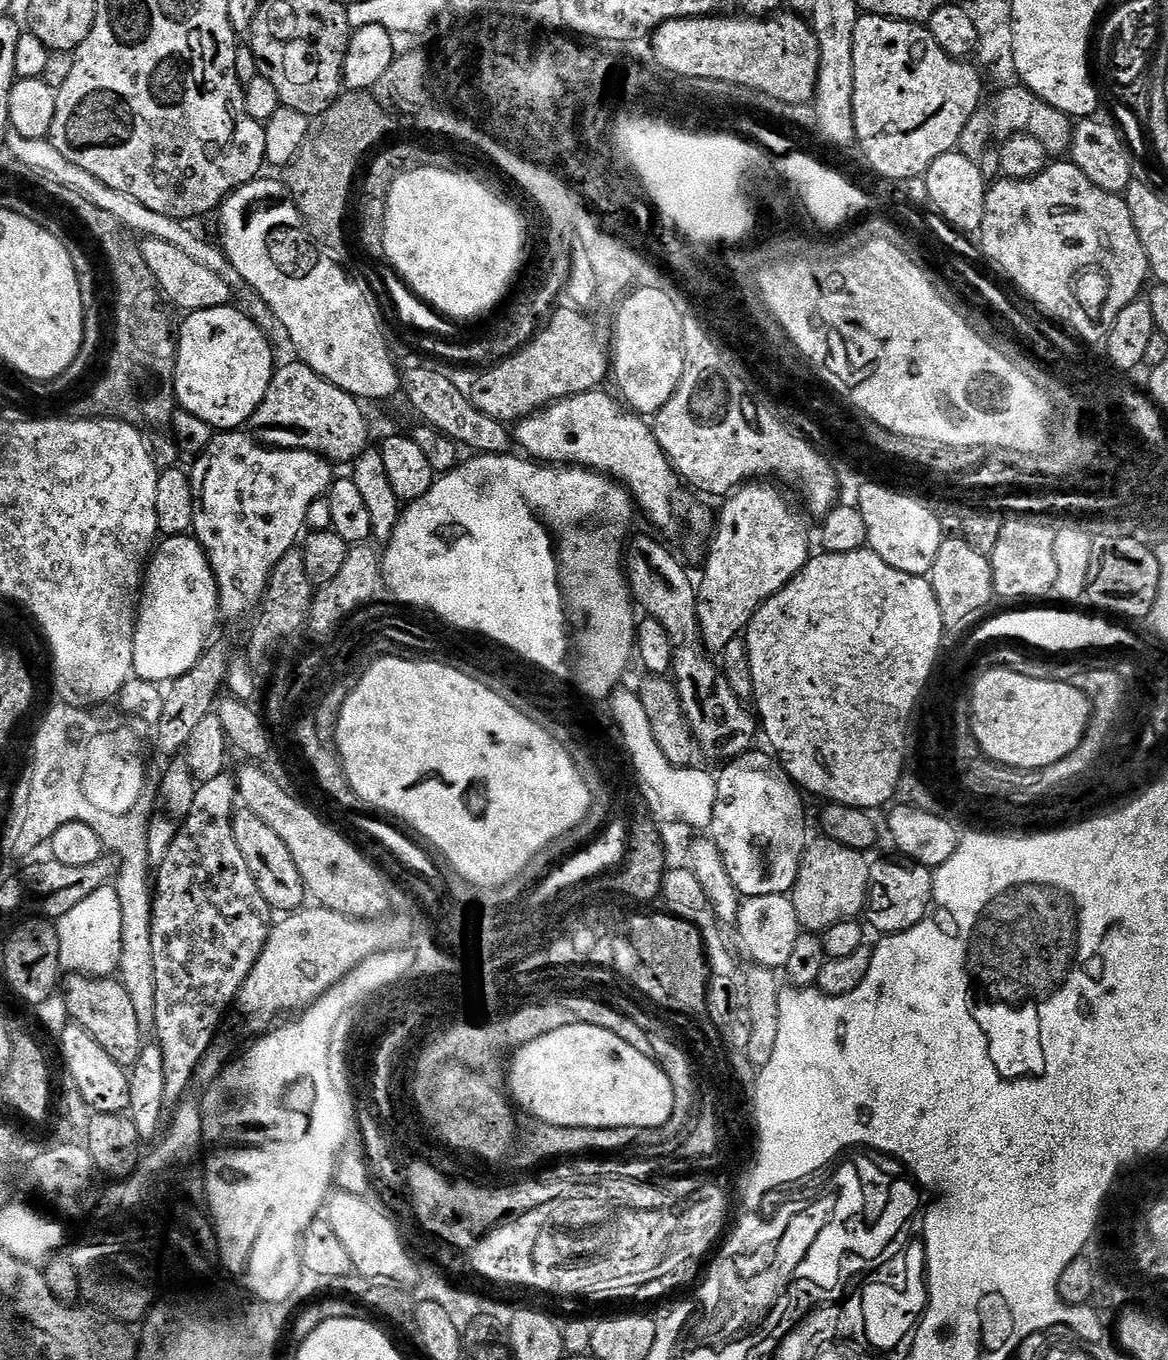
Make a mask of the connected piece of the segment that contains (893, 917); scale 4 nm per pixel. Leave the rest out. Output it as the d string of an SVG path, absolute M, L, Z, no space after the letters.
M904 858L897 859L880 860L868 870L866 917L880 934L905 932L918 926L933 906L933 869Z

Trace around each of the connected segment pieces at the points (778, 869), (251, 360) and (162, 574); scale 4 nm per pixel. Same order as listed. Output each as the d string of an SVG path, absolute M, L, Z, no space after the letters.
M748 750L739 753L721 773L717 775L717 794L710 827L712 839L717 844L725 868L740 895L746 898L760 896L779 897L794 889L800 873L800 860L792 853L803 853L806 843L806 814L802 804L803 795L790 779L783 765L767 751Z
M236 306L211 308L191 320L184 328L184 347L178 346L174 353L176 363L180 365L180 377L175 381L180 384L202 382L202 387L196 392L196 400L188 405L191 413L200 416L202 422L213 430L243 429L263 401L274 371L272 348L267 338L264 329L255 323L249 313L244 310L239 312Z
M192 534L164 536L146 565L134 634L134 676L159 686L182 678L204 655L220 619L219 586L203 546Z

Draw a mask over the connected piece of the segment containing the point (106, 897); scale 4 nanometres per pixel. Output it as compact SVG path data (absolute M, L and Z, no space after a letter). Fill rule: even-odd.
M111 885L102 886L84 900L79 909L74 908L57 921L59 934L60 963L65 969L88 977L111 977L119 971L124 952L124 915L116 890ZM82 914L88 942L94 950L78 950L74 926Z

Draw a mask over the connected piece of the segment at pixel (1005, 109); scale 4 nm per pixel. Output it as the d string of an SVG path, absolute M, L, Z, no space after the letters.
M1014 84L1014 86L1002 89L995 97L990 97L982 107L979 105L973 109L970 122L961 132L959 145L965 155L973 155L975 153L974 143L980 144L979 146L985 145L987 136L993 133L1009 136L1025 132L1038 139L1048 154L1053 155L1058 152L1064 154L1069 151L1073 129L1074 124L1071 117L1046 103L1024 85Z

